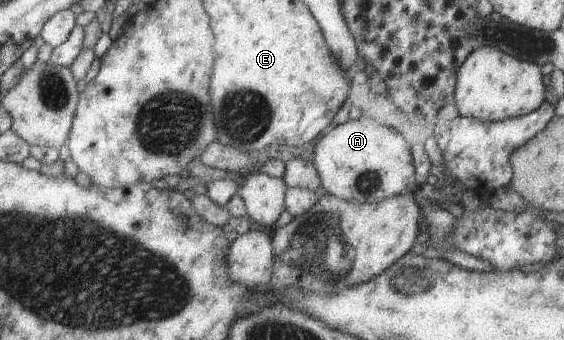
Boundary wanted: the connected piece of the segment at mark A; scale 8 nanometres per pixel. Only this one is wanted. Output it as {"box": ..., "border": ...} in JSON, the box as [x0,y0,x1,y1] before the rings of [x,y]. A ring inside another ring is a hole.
{"box":[311,117,422,203],"border":[[[359,117],[348,118],[325,132],[314,146],[311,161],[327,193],[349,202],[374,203],[421,189],[422,184],[415,180],[411,159],[410,147],[398,131]]]}

